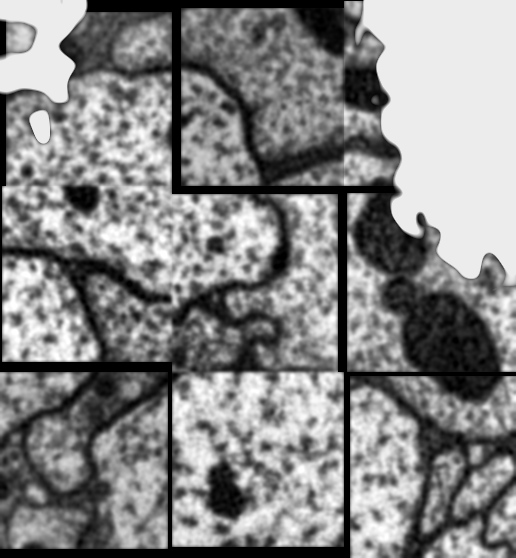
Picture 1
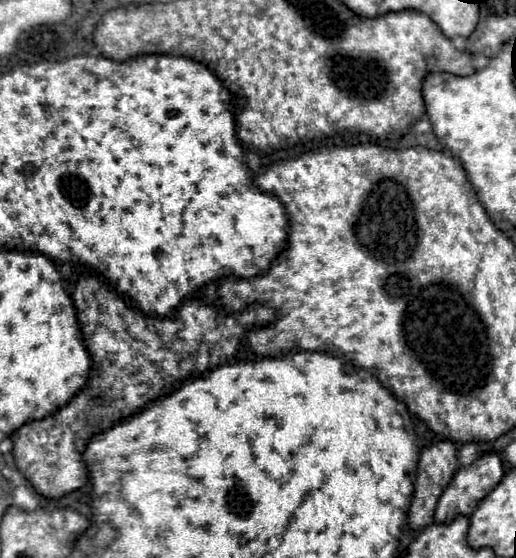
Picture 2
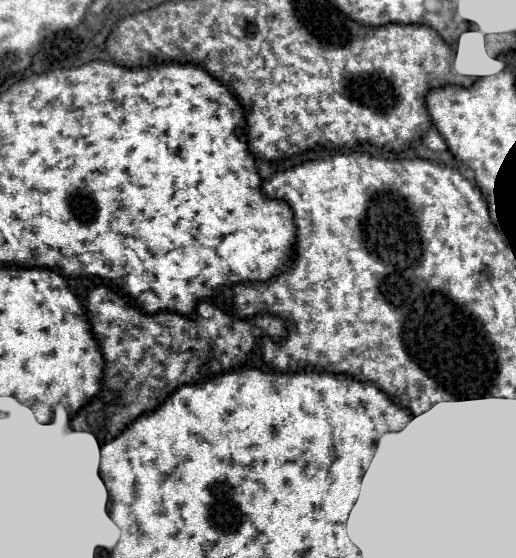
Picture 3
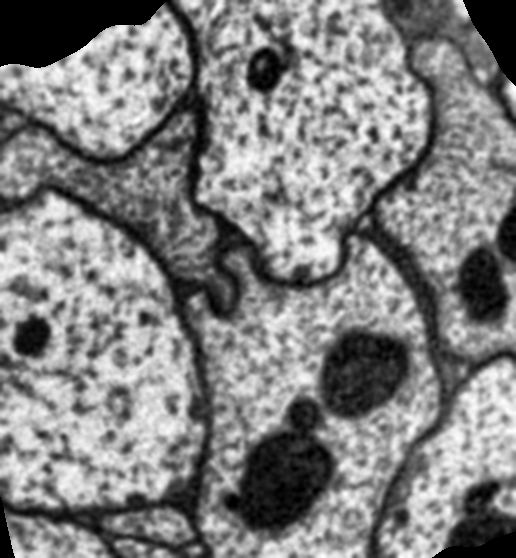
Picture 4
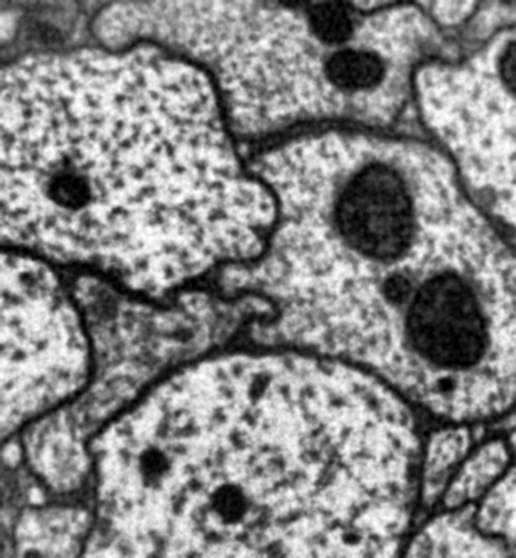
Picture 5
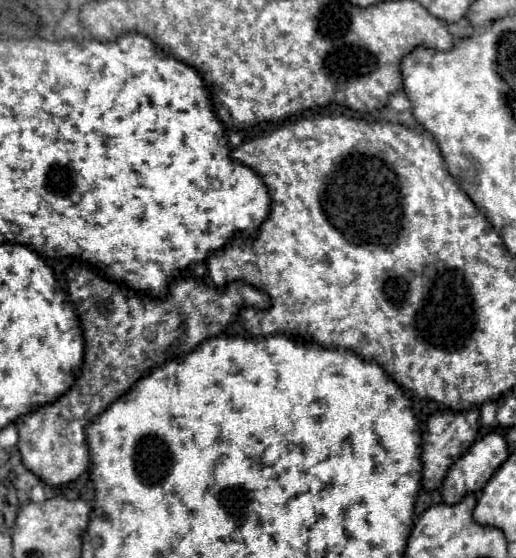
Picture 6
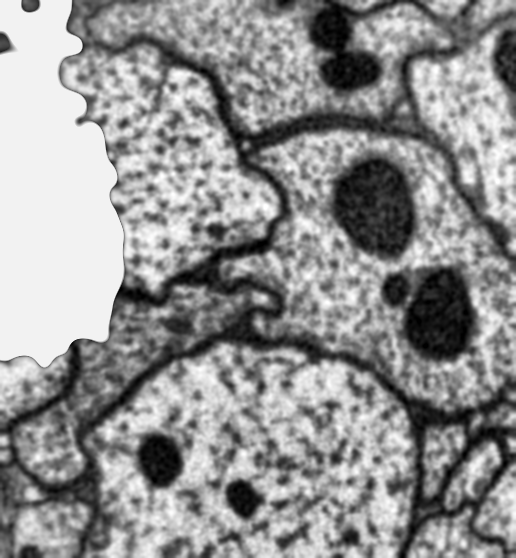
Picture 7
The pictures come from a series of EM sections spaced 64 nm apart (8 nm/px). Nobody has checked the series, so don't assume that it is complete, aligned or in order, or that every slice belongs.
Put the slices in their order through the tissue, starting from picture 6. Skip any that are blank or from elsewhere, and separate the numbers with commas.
6, 7, 5, 4, 2, 1, 3

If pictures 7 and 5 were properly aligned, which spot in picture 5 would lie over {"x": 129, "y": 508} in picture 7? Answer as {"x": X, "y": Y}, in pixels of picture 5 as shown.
{"x": 122, "y": 510}

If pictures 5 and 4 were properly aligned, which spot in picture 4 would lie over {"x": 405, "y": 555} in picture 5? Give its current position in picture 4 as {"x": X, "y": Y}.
{"x": 51, "y": 517}

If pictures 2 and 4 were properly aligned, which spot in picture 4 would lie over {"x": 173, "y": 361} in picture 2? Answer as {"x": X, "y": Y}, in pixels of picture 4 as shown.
{"x": 156, "y": 228}

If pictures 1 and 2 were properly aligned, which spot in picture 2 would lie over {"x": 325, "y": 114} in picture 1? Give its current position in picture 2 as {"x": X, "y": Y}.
{"x": 316, "y": 106}

